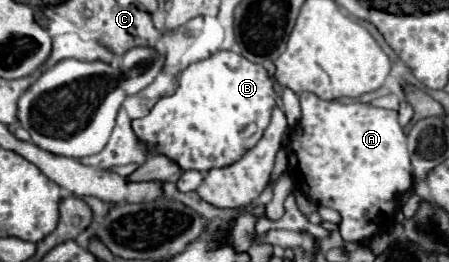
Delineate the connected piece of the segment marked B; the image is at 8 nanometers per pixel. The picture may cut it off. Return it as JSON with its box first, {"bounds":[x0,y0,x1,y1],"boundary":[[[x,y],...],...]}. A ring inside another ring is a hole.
{"bounds":[132,51,274,171],"boundary":[[[220,51],[182,71],[176,93],[160,99],[146,117],[132,121],[132,127],[142,141],[156,145],[158,153],[178,161],[184,171],[210,171],[230,165],[260,141],[274,105],[274,81],[266,69],[234,51]],[[248,127],[252,131],[246,135]]]}

